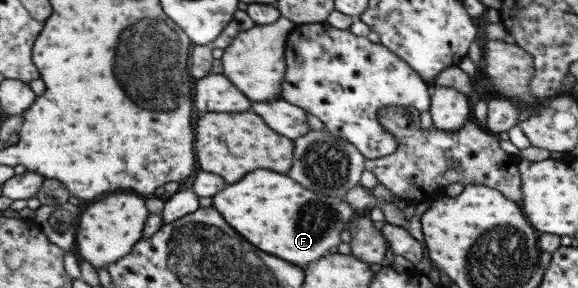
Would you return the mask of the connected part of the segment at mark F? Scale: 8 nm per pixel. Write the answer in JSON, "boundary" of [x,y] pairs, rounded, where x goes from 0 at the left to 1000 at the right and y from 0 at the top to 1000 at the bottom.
{"boundary":[[[469,590],[431,597],[417,632],[372,674],[369,715],[382,736],[389,771],[434,847],[510,924],[531,924],[552,903],[569,861],[590,847],[587,813],[618,750],[597,691],[545,674],[507,618]]]}

